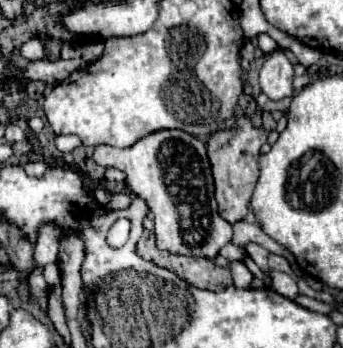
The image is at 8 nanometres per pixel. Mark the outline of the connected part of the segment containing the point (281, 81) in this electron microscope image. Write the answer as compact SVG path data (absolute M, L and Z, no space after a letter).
M275 50L265 60L261 72L259 72L259 84L263 94L269 100L283 100L287 96L293 96L293 66L287 60L287 56L281 50Z

